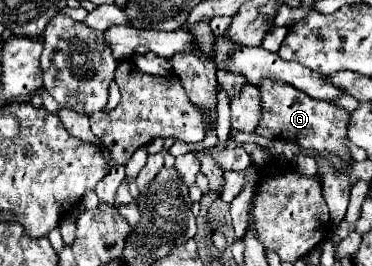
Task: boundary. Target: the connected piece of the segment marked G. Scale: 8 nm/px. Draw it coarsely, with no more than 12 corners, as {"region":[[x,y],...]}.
{"region":[[259,82],[255,134],[345,162],[351,114],[285,82]]}

